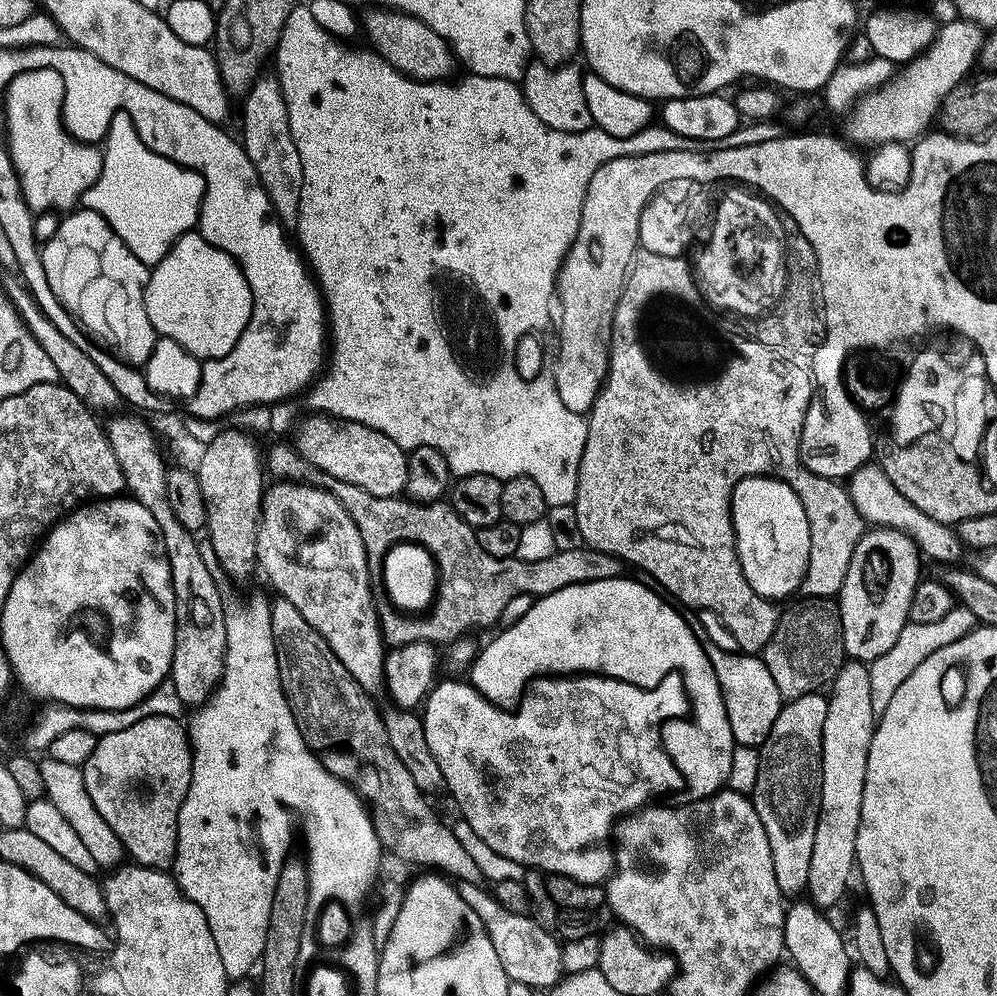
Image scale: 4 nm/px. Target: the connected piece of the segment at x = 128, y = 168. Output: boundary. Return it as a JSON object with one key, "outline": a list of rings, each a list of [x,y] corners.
{"outline":[[[119,112],[109,126],[104,145],[104,165],[98,182],[84,195],[83,207],[89,212],[102,214],[102,218],[112,228],[113,234],[123,242],[145,266],[152,270],[163,262],[172,248],[184,235],[191,233],[199,225],[200,211],[204,209],[206,182],[199,172],[175,164],[167,156],[154,154],[138,134],[130,114]]]}

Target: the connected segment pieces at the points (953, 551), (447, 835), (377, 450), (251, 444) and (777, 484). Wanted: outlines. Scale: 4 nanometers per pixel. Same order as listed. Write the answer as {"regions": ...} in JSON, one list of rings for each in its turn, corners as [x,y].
{"regions":[[[[870,462],[849,477],[848,489],[855,508],[862,514],[867,525],[904,532],[915,541],[925,559],[930,558],[936,562],[954,562],[964,551],[959,533],[951,525],[935,522],[912,502],[907,501],[894,486],[894,482],[886,477],[884,468],[877,463]]],[[[277,599],[272,605],[271,629],[274,630],[275,648],[279,658],[279,672],[282,678],[283,690],[287,695],[291,712],[298,722],[299,732],[308,748],[319,757],[326,770],[334,774],[339,780],[351,781],[360,768],[360,760],[364,760],[367,772],[360,775],[356,781],[357,792],[369,806],[372,824],[375,826],[377,841],[384,845],[402,862],[406,864],[417,864],[420,870],[435,870],[453,881],[474,883],[483,885],[485,883],[482,870],[478,870],[474,858],[458,842],[455,831],[440,821],[440,816],[428,805],[429,797],[420,791],[414,778],[410,778],[410,770],[400,758],[398,758],[386,728],[385,717],[379,714],[374,702],[375,699],[369,695],[356,678],[350,674],[344,664],[338,660],[328,642],[324,637],[291,606],[290,602]]],[[[312,414],[312,417],[297,430],[294,447],[317,473],[325,472],[328,480],[358,486],[358,490],[366,490],[366,494],[374,494],[374,498],[400,498],[405,495],[408,486],[409,453],[402,446],[398,446],[394,438],[386,438],[386,434],[370,426],[362,426],[349,420],[337,420],[327,414]]],[[[221,431],[203,449],[196,473],[206,501],[207,535],[223,570],[236,580],[246,580],[258,570],[257,530],[261,523],[262,502],[266,493],[264,456],[248,432]]],[[[775,477],[744,480],[732,496],[732,521],[740,564],[760,597],[781,602],[805,585],[813,546],[812,527],[803,497],[792,485]]]]}

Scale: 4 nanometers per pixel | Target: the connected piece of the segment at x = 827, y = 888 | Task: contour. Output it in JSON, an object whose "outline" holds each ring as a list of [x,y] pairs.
{"outline":[[[859,662],[845,663],[830,685],[826,730],[822,738],[822,806],[818,818],[818,834],[814,834],[814,859],[810,861],[807,899],[821,910],[836,908],[844,900],[848,887],[852,884],[852,875],[858,872],[858,834],[862,826],[862,802],[866,794],[866,770],[870,762],[870,746],[878,717],[874,714],[874,697],[870,691],[871,667]]]}

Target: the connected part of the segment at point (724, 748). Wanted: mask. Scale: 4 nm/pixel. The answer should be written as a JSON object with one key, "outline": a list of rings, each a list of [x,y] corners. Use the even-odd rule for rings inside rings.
{"outline":[[[623,578],[570,586],[566,590],[558,590],[558,594],[553,596],[537,599],[530,614],[526,614],[522,622],[501,631],[501,636],[476,657],[476,662],[470,669],[472,687],[479,690],[497,708],[512,710],[524,699],[530,682],[537,678],[575,678],[581,674],[606,676],[610,680],[621,680],[625,687],[631,686],[638,692],[653,695],[657,694],[658,686],[667,684],[668,680],[678,679],[684,693],[684,712],[676,715],[663,727],[670,728],[668,734],[672,734],[672,738],[684,736],[682,732],[702,734],[710,746],[720,746],[720,754],[726,752],[723,759],[728,758],[733,763],[738,745],[731,732],[723,691],[705,645],[692,632],[679,611],[671,603],[664,604],[665,597],[659,591],[651,592],[646,585],[631,584],[629,580]]]}

